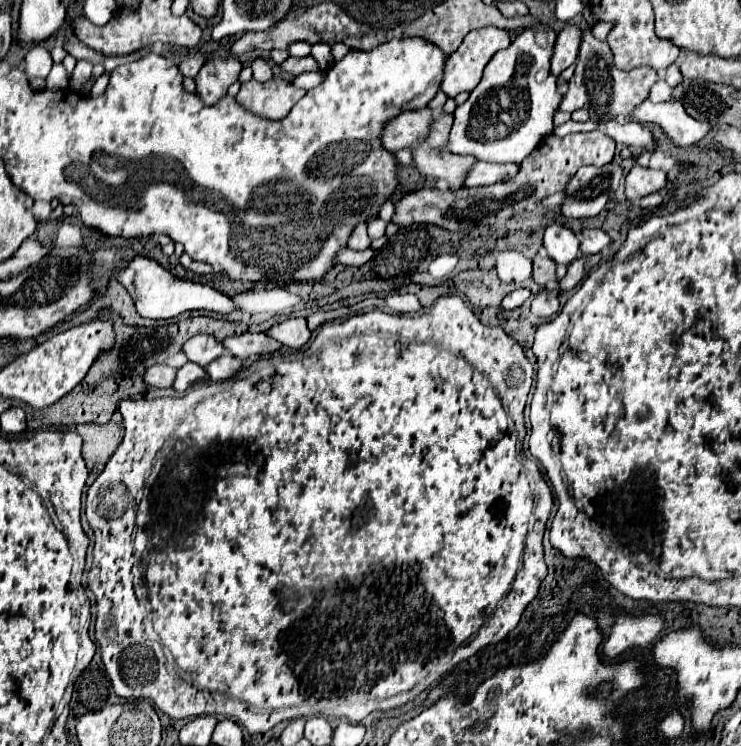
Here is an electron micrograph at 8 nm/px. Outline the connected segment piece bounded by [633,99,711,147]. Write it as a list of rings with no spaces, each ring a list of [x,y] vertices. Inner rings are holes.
[[[645,99],[633,111],[633,119],[639,123],[653,123],[665,131],[665,135],[677,143],[677,147],[689,147],[699,143],[709,131],[711,125],[701,123],[689,117],[681,103],[665,101],[665,103],[651,103]]]

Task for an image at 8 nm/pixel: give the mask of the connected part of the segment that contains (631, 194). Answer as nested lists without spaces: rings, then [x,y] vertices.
[[[635,165],[625,177],[625,195],[629,201],[637,201],[665,187],[665,173],[659,169]]]

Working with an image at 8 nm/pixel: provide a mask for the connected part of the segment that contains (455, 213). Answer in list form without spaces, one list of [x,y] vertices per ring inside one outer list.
[[[595,129],[591,133],[575,133],[567,137],[547,135],[537,149],[519,165],[519,173],[507,181],[499,181],[487,187],[461,187],[455,191],[439,191],[435,187],[423,187],[403,195],[395,203],[393,223],[399,227],[409,227],[413,223],[437,225],[447,231],[463,231],[469,233],[477,225],[485,225],[485,221],[497,221],[503,215],[515,215],[537,205],[543,197],[563,191],[569,183],[569,177],[577,173],[583,165],[607,165],[615,157],[615,141],[605,137],[603,129]]]

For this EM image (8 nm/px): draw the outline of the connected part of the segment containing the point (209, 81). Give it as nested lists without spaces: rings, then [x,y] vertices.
[[[231,55],[209,59],[195,77],[197,95],[203,97],[207,105],[213,105],[223,95],[227,95],[227,87],[237,81],[239,73],[241,73],[241,63]]]

